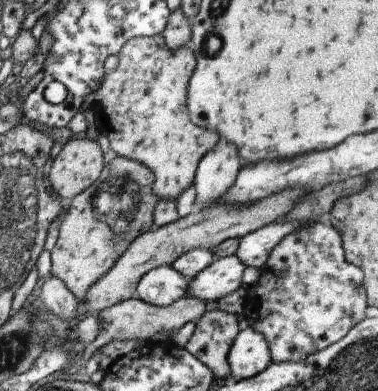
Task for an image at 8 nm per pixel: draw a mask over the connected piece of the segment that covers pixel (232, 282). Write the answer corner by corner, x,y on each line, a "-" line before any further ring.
235,255
215,259
187,281
188,297
215,304
221,297
241,286
243,264

